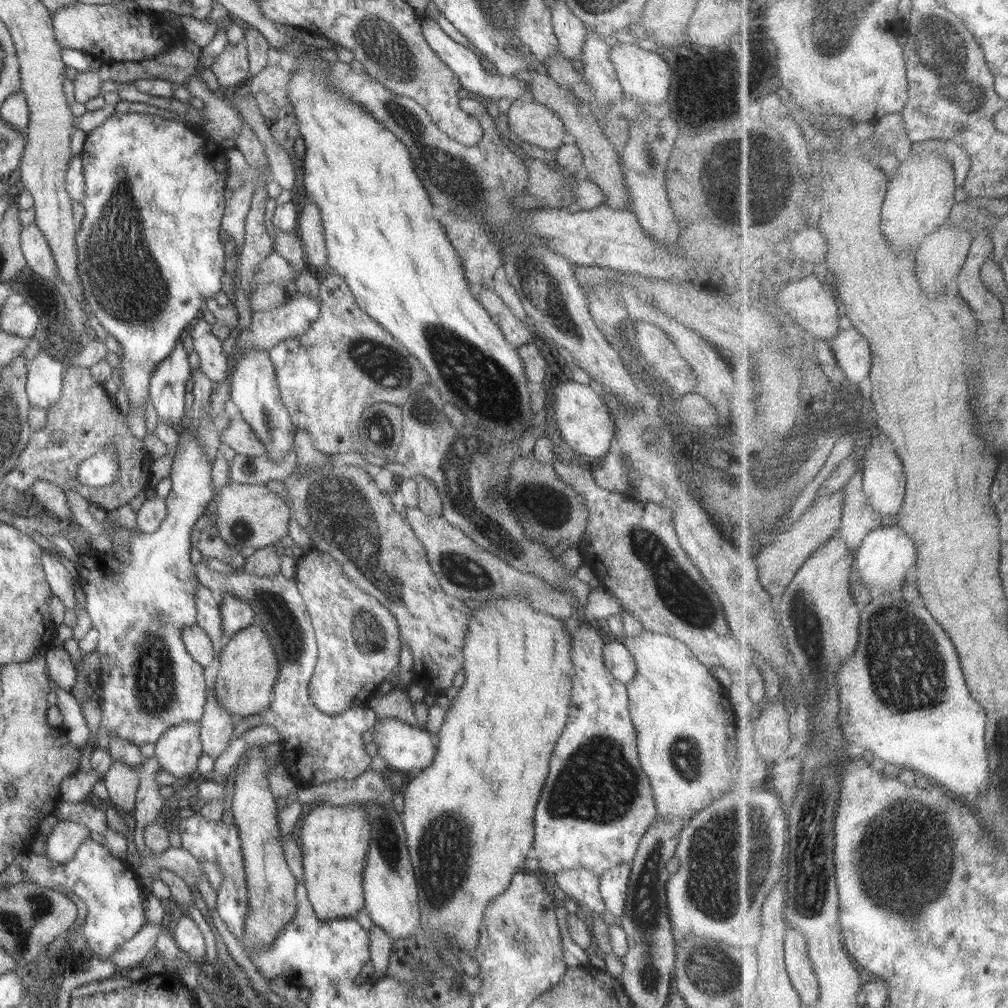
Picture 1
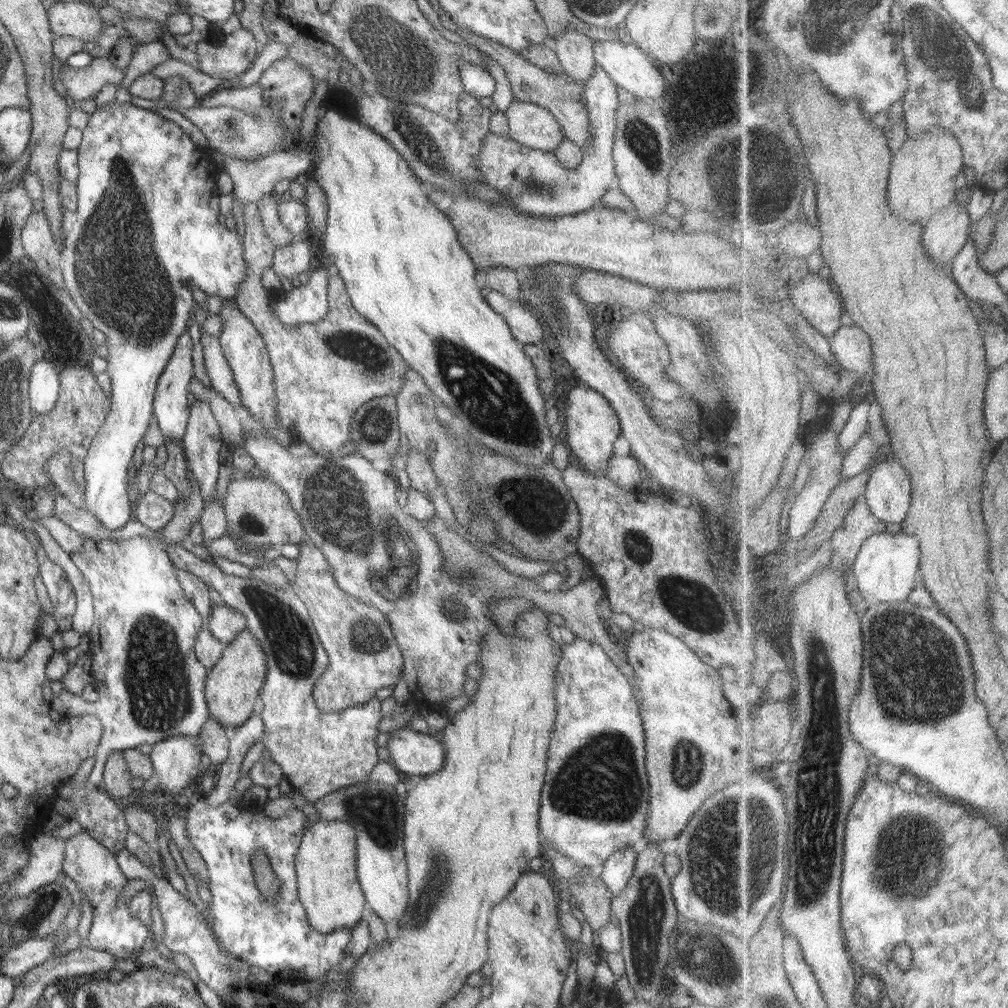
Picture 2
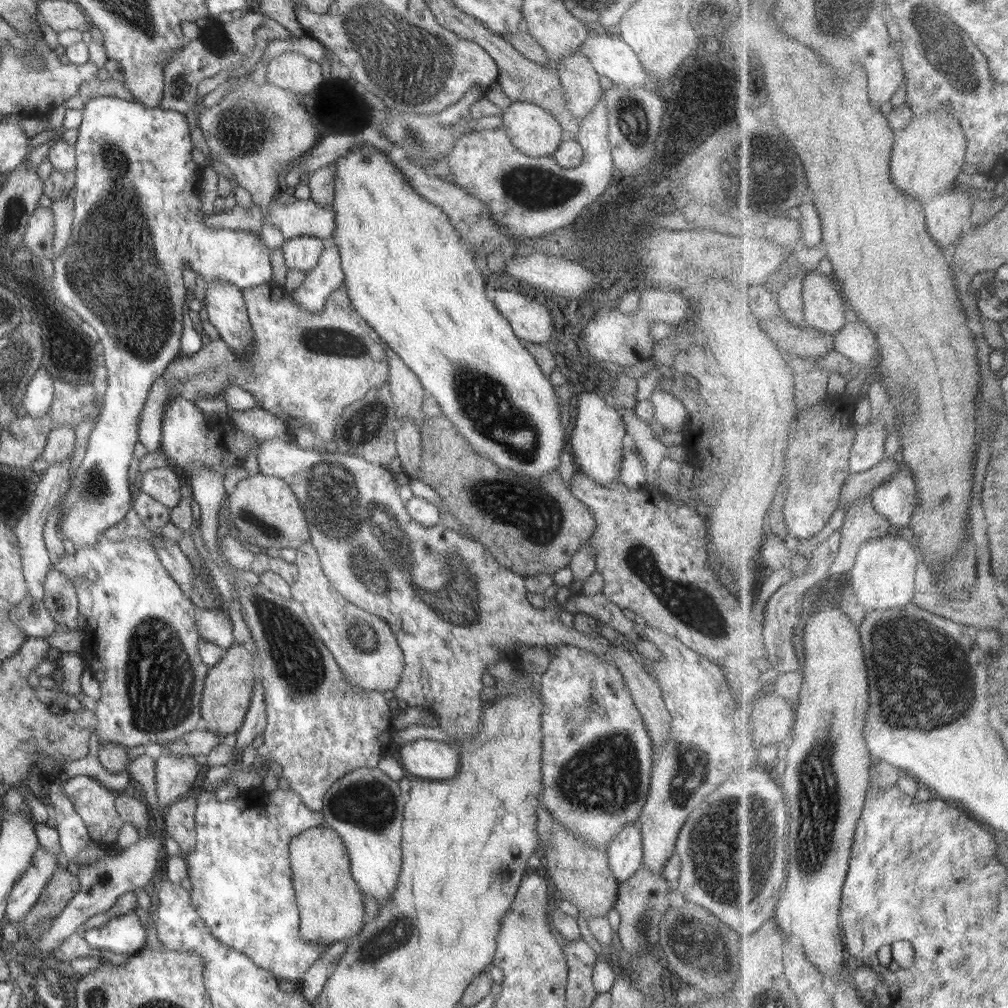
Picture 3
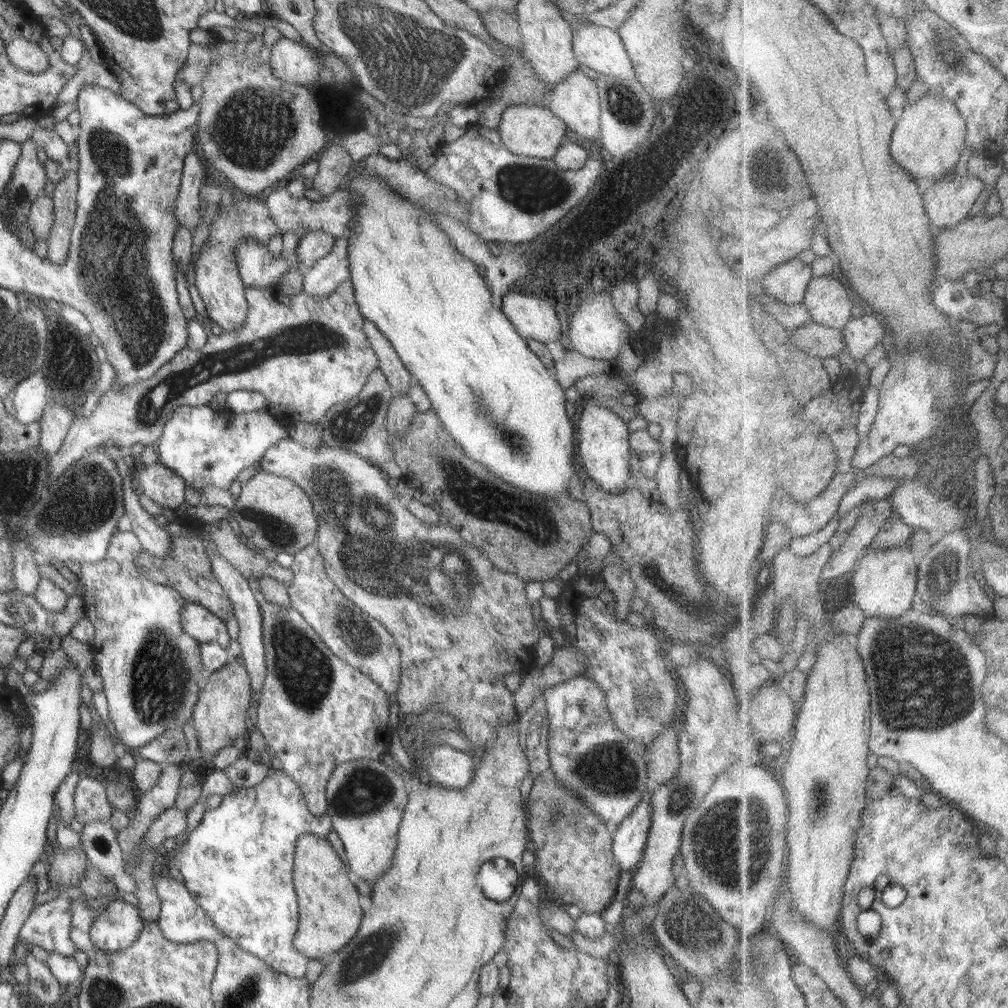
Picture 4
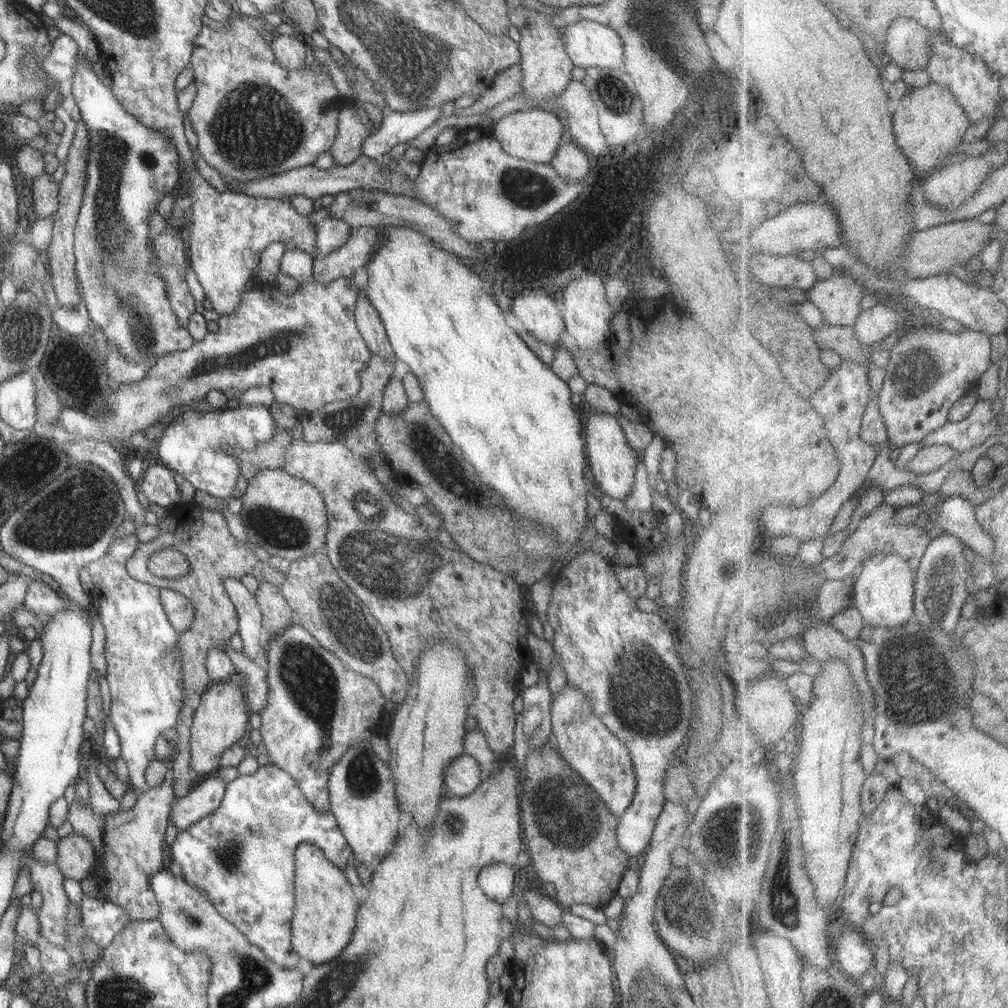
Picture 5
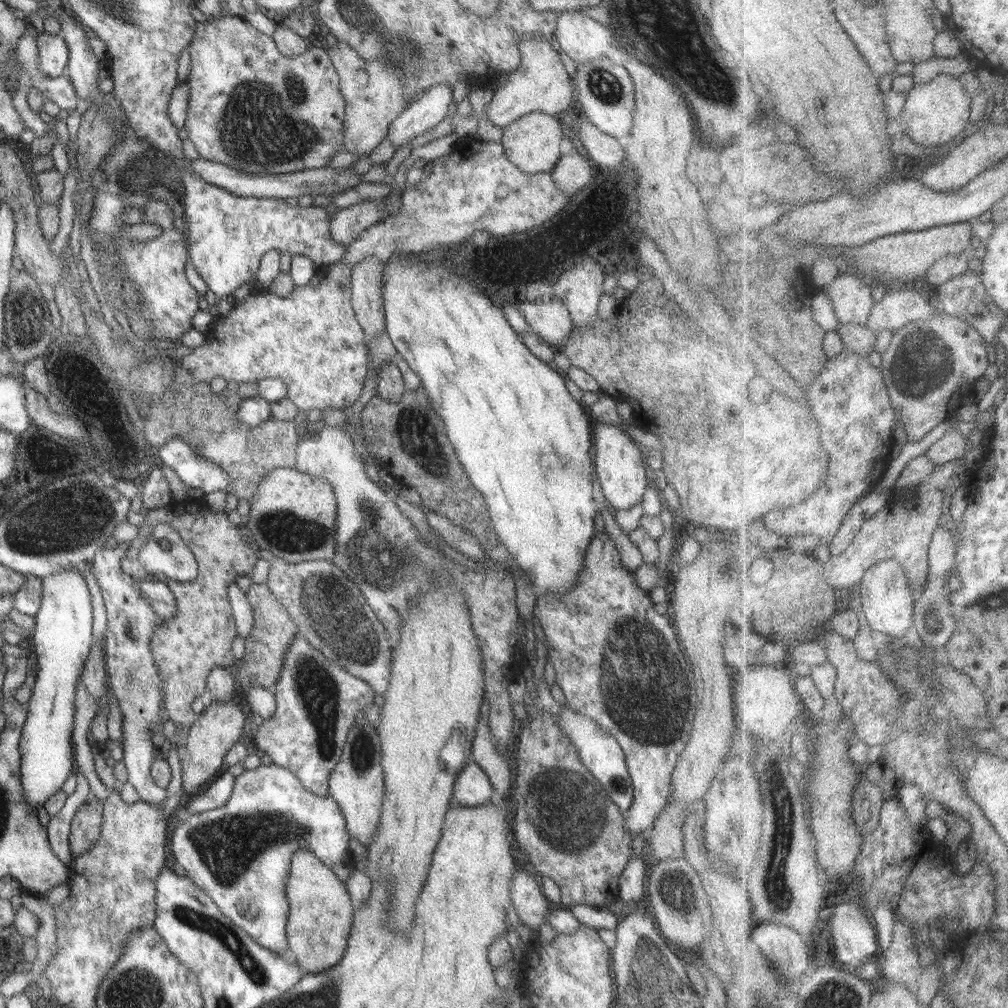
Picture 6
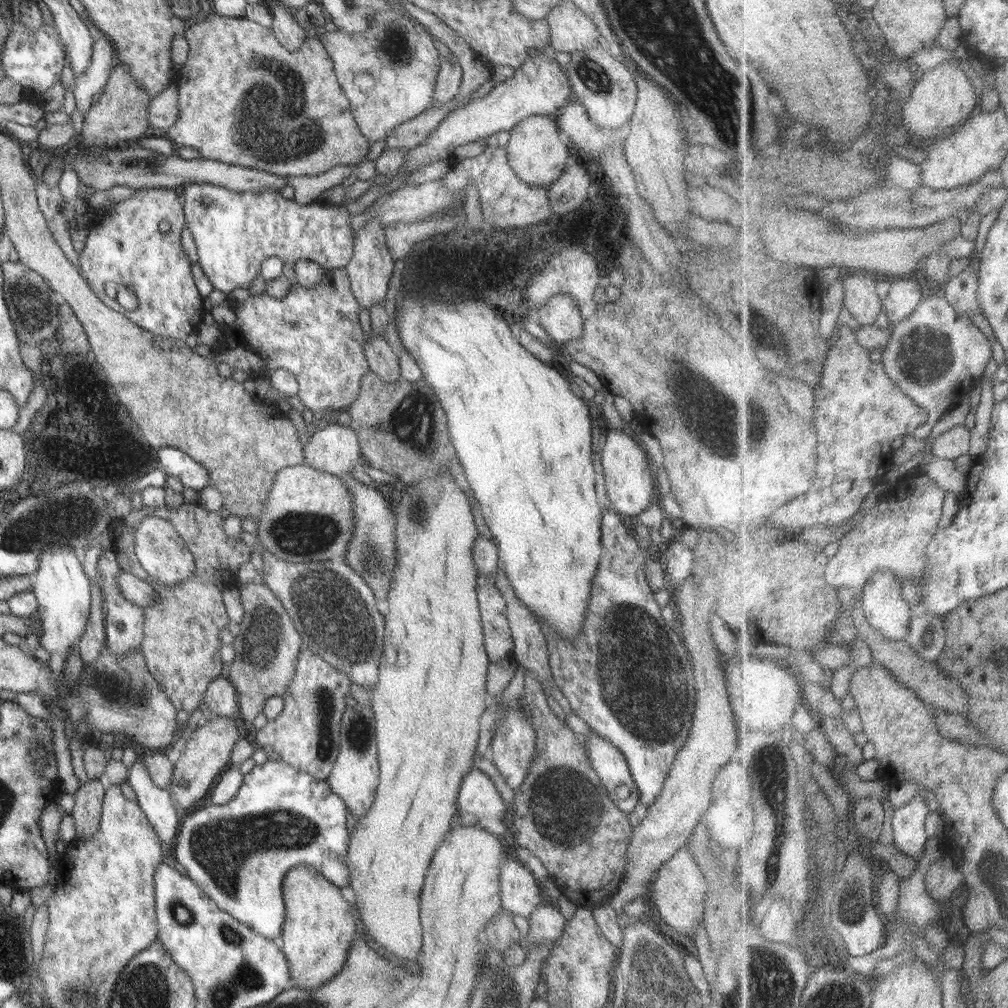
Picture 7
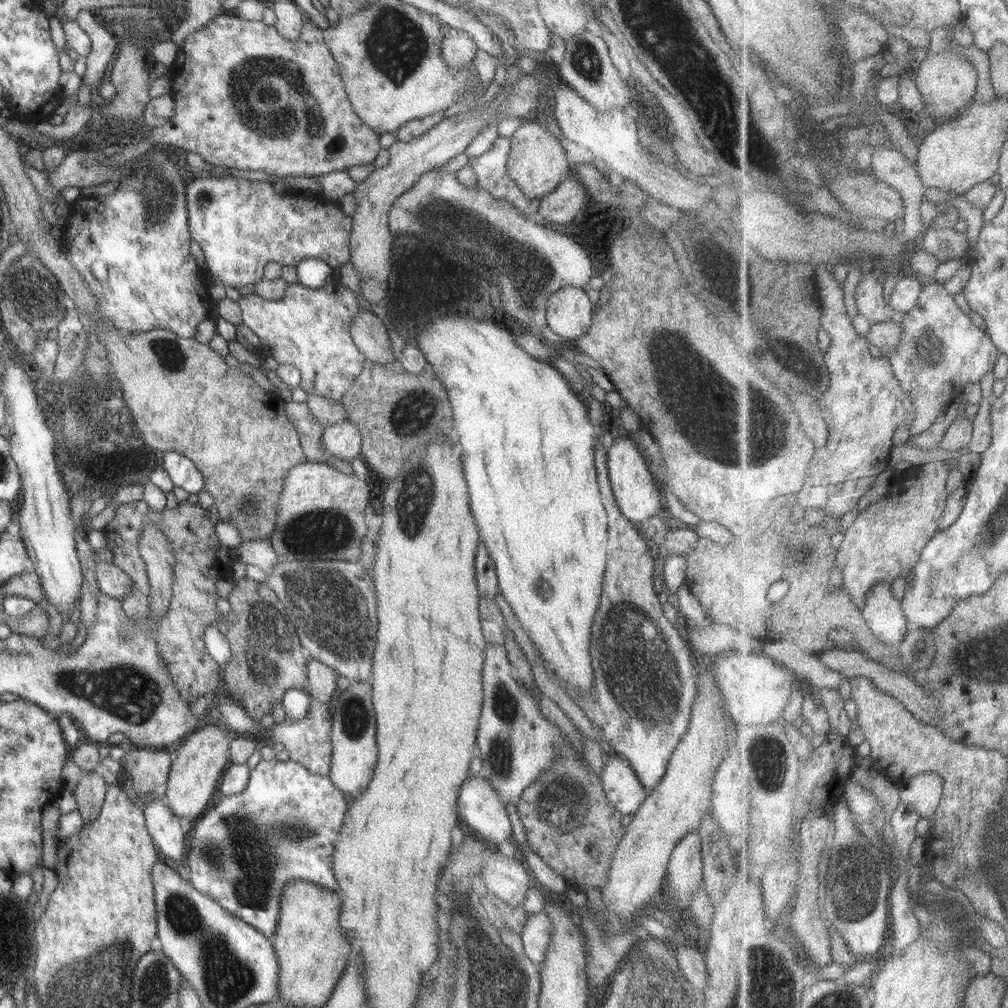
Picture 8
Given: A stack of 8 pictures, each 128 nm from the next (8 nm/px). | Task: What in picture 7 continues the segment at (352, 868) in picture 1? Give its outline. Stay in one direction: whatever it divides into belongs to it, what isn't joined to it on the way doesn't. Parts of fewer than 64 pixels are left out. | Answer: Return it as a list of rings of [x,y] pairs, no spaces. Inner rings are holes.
[[[298,864],[284,875],[285,920],[279,945],[298,989],[314,991],[337,976],[357,938],[352,904],[344,899],[340,889],[308,864]]]

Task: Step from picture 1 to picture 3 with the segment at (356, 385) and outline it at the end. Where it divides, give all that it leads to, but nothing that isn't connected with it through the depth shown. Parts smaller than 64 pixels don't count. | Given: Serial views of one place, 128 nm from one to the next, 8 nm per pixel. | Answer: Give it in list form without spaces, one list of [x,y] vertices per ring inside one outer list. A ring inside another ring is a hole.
[[[263,284],[254,288],[241,289],[246,303],[249,321],[254,330],[254,344],[246,355],[234,353],[220,340],[211,340],[209,344],[194,354],[176,357],[167,367],[162,376],[152,385],[144,409],[140,411],[137,432],[139,442],[148,449],[148,453],[155,452],[161,447],[160,431],[164,406],[174,396],[182,396],[186,400],[194,401],[198,398],[211,399],[224,391],[226,384],[238,384],[254,395],[258,406],[279,416],[289,427],[310,427],[311,430],[331,448],[334,442],[336,417],[345,406],[359,401],[368,389],[382,387],[388,382],[388,356],[384,352],[384,342],[379,334],[357,313],[352,306],[345,285],[336,288],[328,297],[324,309],[312,313],[304,307],[297,306],[289,294],[280,296],[272,284]]]

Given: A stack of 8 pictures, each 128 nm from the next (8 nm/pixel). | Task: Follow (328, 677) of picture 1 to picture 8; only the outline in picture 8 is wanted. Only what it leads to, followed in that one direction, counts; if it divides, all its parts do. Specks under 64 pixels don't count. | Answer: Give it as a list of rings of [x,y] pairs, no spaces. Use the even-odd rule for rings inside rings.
[[[345,560],[285,561],[277,563],[265,582],[282,601],[291,616],[297,635],[306,653],[345,676],[351,682],[370,681],[372,653],[378,634],[376,590],[368,570],[359,563]]]

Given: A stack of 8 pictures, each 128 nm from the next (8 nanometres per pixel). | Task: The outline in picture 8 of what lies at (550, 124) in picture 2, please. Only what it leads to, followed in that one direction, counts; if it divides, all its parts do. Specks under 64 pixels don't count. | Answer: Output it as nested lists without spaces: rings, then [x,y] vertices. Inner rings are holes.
[[[522,120],[519,128],[510,138],[510,150],[506,156],[507,169],[514,182],[520,190],[530,196],[530,198],[542,198],[554,189],[560,180],[564,178],[564,173],[570,173],[566,151],[560,141],[548,128],[544,128],[536,120]]]

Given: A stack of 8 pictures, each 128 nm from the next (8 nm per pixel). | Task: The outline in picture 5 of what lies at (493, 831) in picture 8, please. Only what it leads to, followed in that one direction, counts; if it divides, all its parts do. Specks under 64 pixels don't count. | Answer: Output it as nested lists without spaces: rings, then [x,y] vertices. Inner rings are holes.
[[[462,754],[444,770],[444,790],[451,796],[468,796],[482,784],[480,763],[469,754]]]

